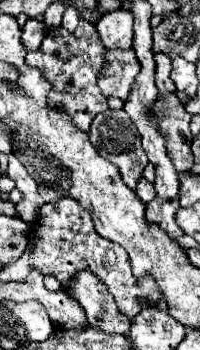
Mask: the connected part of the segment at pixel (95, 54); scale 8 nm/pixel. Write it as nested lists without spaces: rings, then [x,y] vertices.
[[[82,19],[74,33],[68,33],[64,27],[50,29],[40,49],[26,55],[26,65],[40,69],[44,79],[52,85],[48,91],[48,105],[54,109],[62,109],[62,113],[70,115],[74,125],[78,125],[78,129],[82,129],[84,133],[90,131],[90,123],[96,117],[96,113],[108,109],[108,99],[98,89],[102,69],[104,65],[108,65],[104,53],[106,47],[102,45],[94,25]]]

